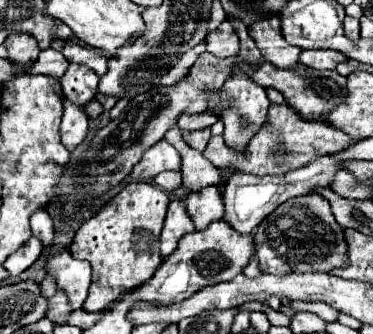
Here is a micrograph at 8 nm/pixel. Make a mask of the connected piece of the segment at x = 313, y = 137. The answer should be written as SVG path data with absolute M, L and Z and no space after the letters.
M271 105L265 127L251 139L245 153L229 149L223 137L211 137L203 155L207 155L207 159L219 169L239 167L243 173L251 175L285 175L287 171L305 167L307 163L311 163L311 159L317 159L319 155L339 153L357 143L350 140L342 131L337 131L325 123L307 123L299 119L287 105Z

